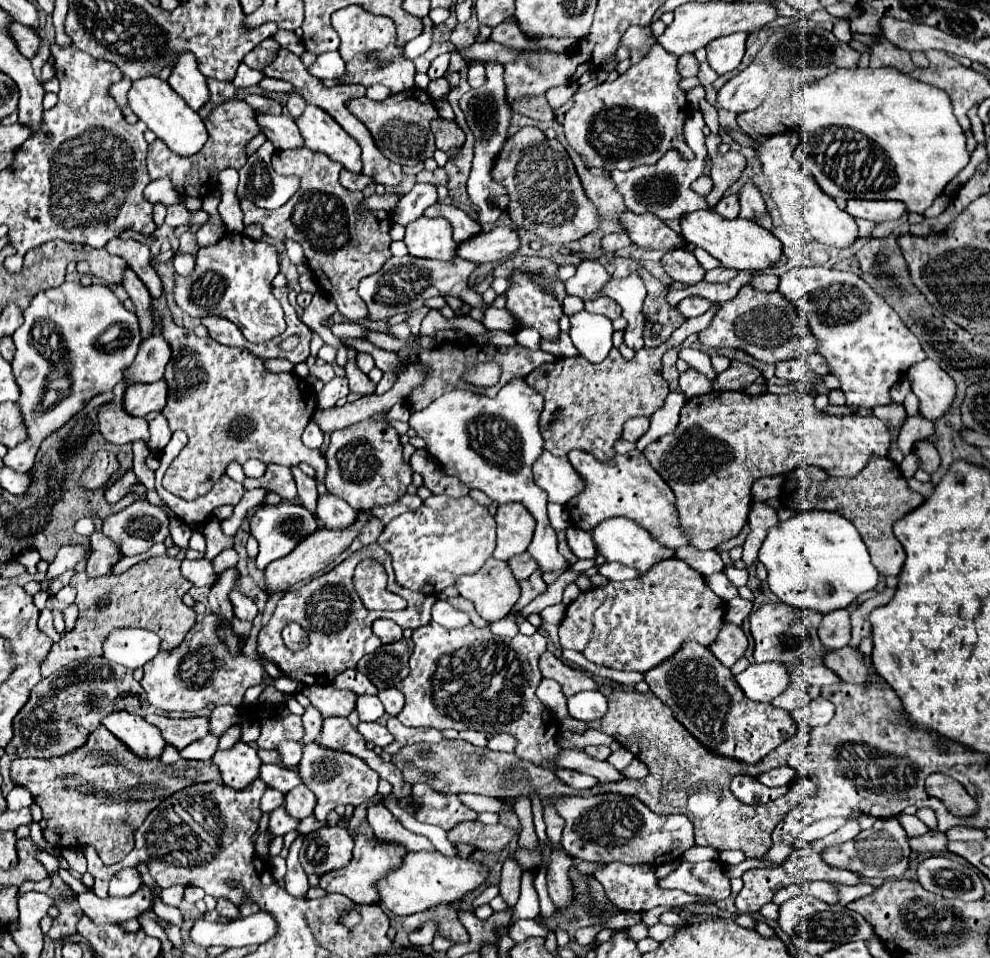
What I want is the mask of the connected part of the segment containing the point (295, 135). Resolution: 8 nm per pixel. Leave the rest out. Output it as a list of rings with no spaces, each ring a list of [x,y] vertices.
[[[258,113],[256,115],[258,125],[262,127],[262,133],[272,141],[272,145],[280,151],[284,149],[292,149],[292,147],[302,147],[304,139],[298,131],[298,125],[294,123],[294,119],[290,115],[264,115]]]

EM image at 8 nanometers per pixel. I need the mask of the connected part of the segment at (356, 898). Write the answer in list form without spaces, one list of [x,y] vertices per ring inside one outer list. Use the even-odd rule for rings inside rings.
[[[362,821],[354,833],[354,857],[352,863],[348,863],[348,867],[342,867],[340,871],[330,871],[328,875],[320,877],[320,887],[326,893],[340,893],[346,895],[348,899],[352,899],[354,903],[378,903],[380,895],[376,891],[376,883],[388,875],[390,871],[394,871],[396,867],[400,867],[400,863],[404,863],[404,857],[408,853],[408,849],[402,843],[380,843],[374,839],[374,831],[370,827],[368,821]]]

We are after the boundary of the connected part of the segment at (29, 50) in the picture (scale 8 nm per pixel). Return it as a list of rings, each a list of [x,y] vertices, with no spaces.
[[[16,23],[16,25],[10,25],[8,31],[10,31],[14,43],[18,45],[18,49],[20,49],[22,53],[26,53],[28,59],[30,59],[32,55],[36,55],[38,45],[40,45],[40,39],[38,39],[38,33],[36,33],[34,29]]]

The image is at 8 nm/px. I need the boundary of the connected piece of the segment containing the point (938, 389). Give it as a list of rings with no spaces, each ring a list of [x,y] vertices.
[[[930,359],[910,367],[908,377],[912,381],[914,395],[920,399],[920,415],[932,423],[944,417],[956,397],[954,379]]]

